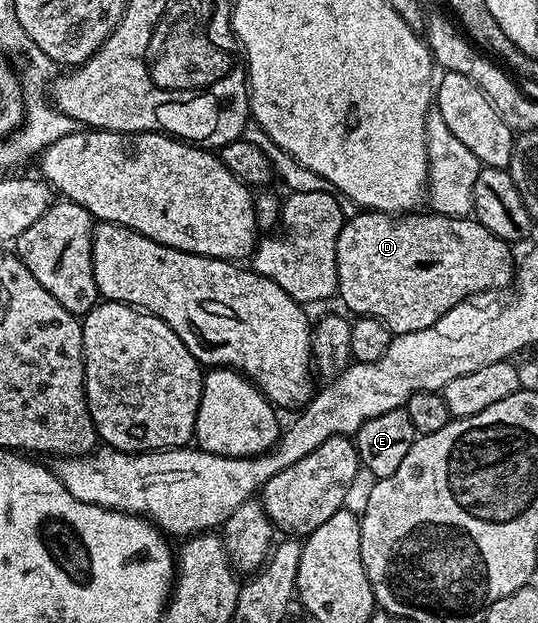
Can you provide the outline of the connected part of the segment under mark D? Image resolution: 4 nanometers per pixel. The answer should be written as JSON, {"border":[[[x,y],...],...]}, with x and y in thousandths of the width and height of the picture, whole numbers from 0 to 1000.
{"border":[[[665,339],[662,345],[647,350],[641,361],[630,371],[630,390],[626,392],[626,469],[625,475],[664,509],[695,509],[710,515],[723,526],[725,536],[762,535],[801,525],[818,509],[831,506],[838,493],[846,493],[855,483],[872,482],[879,470],[892,470],[896,464],[937,465],[952,453],[957,443],[957,411],[950,401],[948,388],[928,384],[905,364],[898,364],[877,347],[833,348],[822,342],[803,339],[770,339],[758,345],[725,345],[721,342],[697,342],[691,339]]]}

